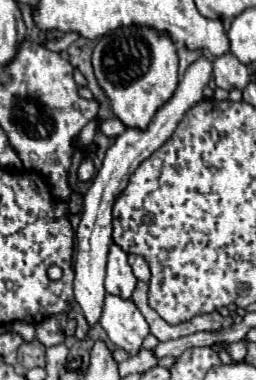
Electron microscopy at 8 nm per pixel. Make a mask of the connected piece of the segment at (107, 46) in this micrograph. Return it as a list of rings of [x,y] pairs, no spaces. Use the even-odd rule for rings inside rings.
[[[118,27],[98,39],[92,55],[96,79],[110,97],[114,115],[126,127],[148,127],[148,119],[162,107],[176,91],[178,83],[178,55],[172,37],[166,31],[152,27]]]

